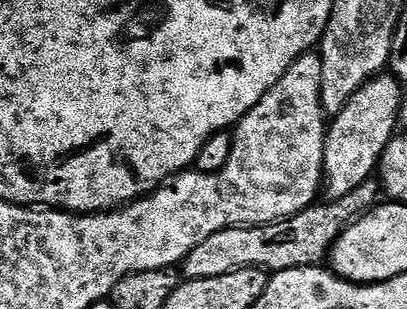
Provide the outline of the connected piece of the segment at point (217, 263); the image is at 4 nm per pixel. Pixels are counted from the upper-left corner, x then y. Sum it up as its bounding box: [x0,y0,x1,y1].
[181,177,380,279]

